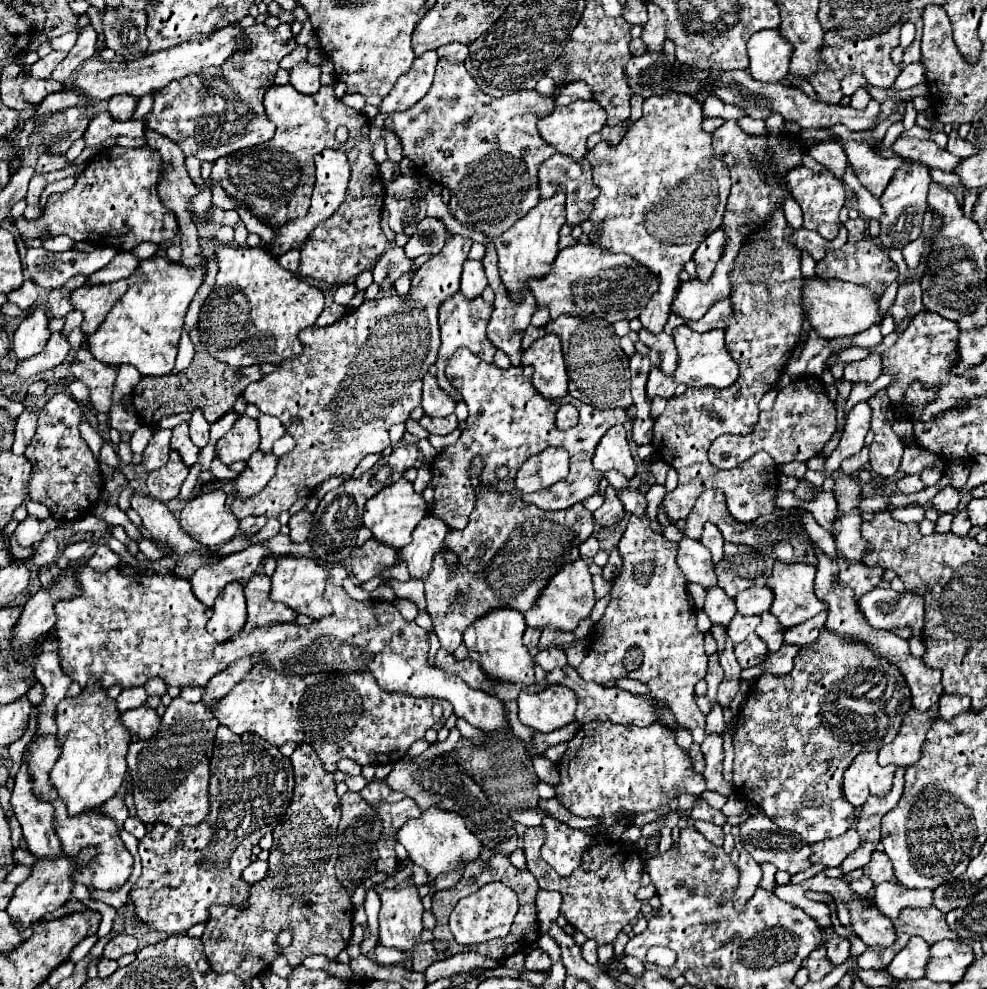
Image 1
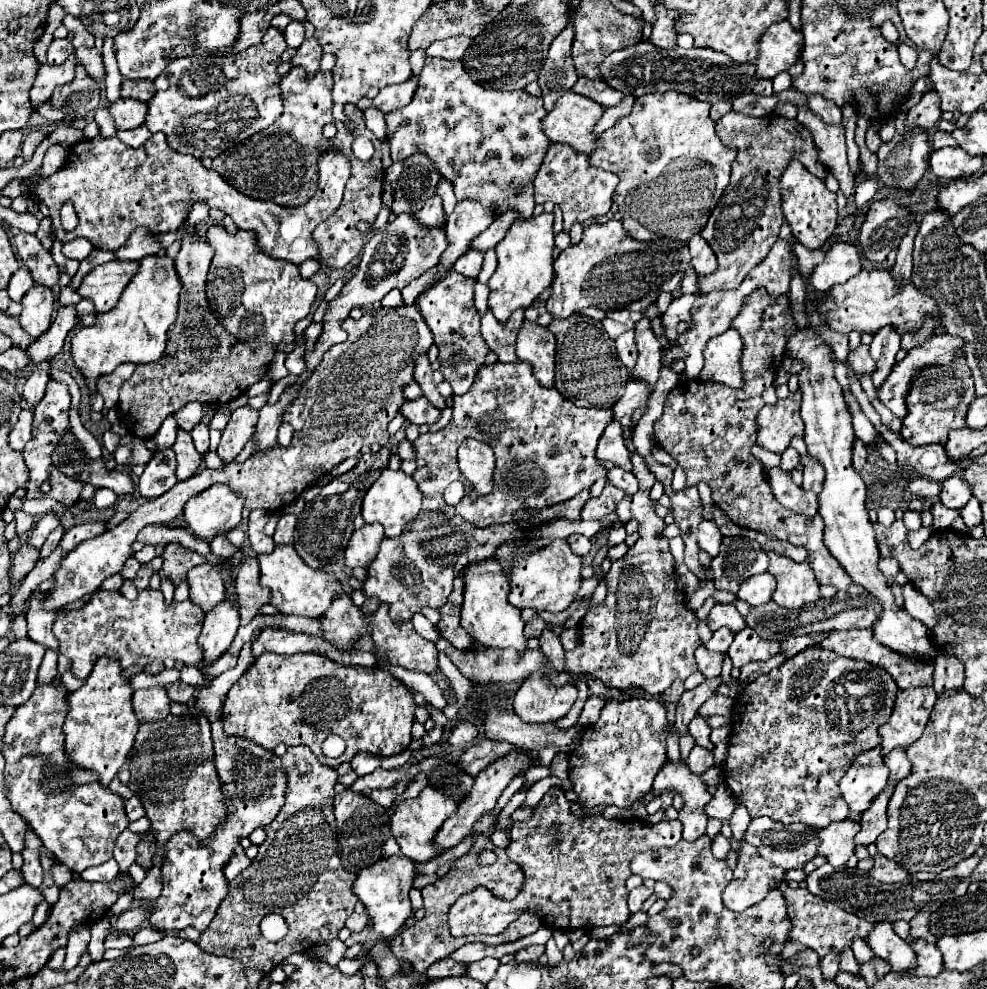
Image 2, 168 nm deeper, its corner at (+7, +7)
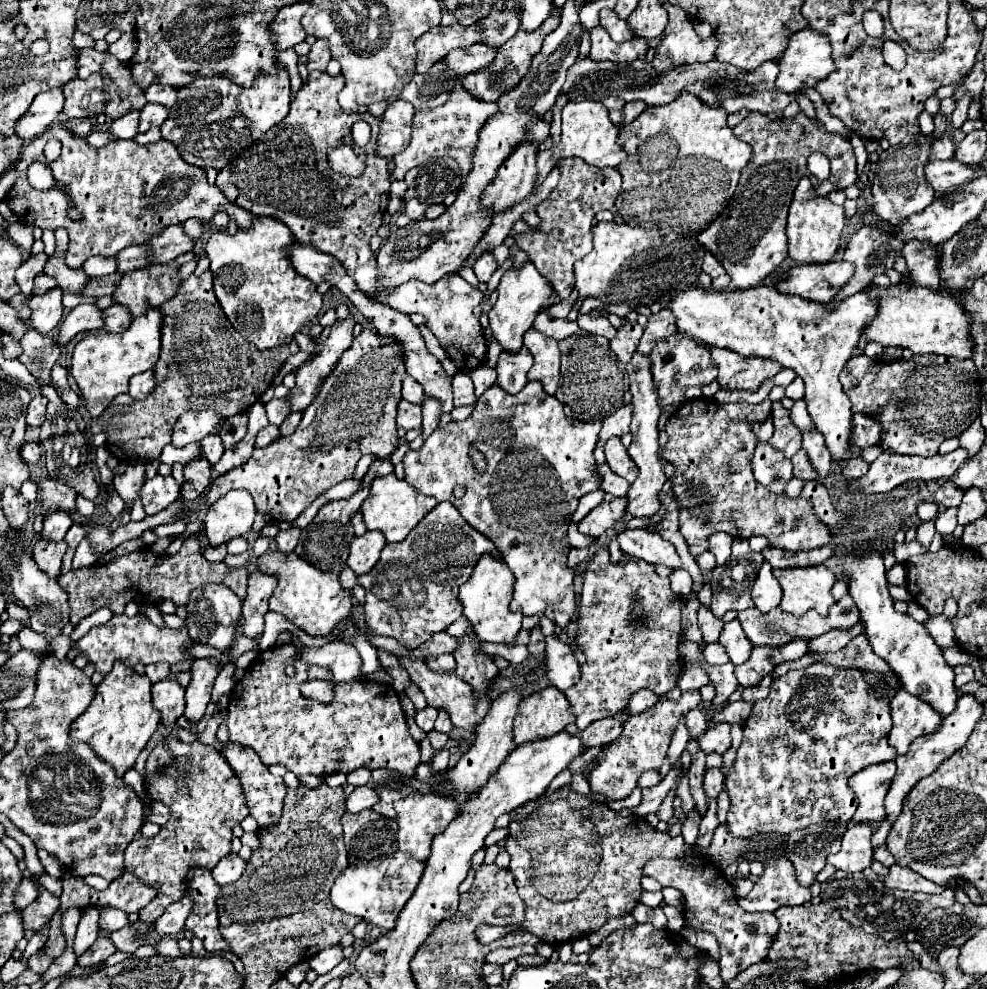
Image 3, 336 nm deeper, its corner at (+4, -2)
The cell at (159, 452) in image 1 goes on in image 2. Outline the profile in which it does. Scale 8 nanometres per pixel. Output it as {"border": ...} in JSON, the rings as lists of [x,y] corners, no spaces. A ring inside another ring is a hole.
{"border":[[[168,416],[168,418],[162,422],[160,430],[152,436],[152,442],[156,444],[158,450],[170,448],[170,446],[174,444],[174,440],[176,440],[176,432],[178,432],[178,424],[176,424],[176,420],[174,420],[172,416]]]}

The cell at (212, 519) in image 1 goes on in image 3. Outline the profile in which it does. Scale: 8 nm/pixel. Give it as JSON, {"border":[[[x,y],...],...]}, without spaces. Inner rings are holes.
{"border":[[[231,491],[217,499],[205,515],[205,533],[211,547],[229,543],[233,537],[243,537],[255,519],[257,511],[249,491]]]}

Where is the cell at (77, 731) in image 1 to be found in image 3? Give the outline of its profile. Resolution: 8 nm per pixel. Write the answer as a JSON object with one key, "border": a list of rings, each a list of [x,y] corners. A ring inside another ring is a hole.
{"border":[[[117,661],[109,675],[97,687],[95,699],[89,709],[71,725],[71,737],[77,741],[87,741],[91,749],[117,771],[117,777],[123,777],[127,769],[135,765],[137,755],[143,751],[151,735],[155,733],[161,721],[159,711],[151,703],[151,681],[147,675],[139,675],[133,667]]]}

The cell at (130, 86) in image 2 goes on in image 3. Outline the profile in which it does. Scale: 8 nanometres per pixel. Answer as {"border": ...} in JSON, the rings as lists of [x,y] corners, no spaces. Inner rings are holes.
{"border":[[[151,85],[145,89],[147,101],[149,103],[161,103],[167,109],[171,109],[175,105],[175,87],[167,87],[167,85]]]}

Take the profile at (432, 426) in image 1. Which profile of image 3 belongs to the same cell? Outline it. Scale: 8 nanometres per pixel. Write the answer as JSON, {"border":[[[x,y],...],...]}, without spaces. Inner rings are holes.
{"border":[[[399,401],[397,407],[397,427],[403,427],[405,431],[409,429],[421,429],[421,407],[409,401]]]}

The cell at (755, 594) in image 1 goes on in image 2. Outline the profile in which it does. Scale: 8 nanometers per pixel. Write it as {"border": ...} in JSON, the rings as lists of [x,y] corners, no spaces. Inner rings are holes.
{"border":[[[764,572],[764,574],[758,574],[758,576],[744,580],[740,584],[738,598],[748,602],[750,606],[760,606],[772,598],[774,590],[776,590],[776,580],[768,572]]]}

